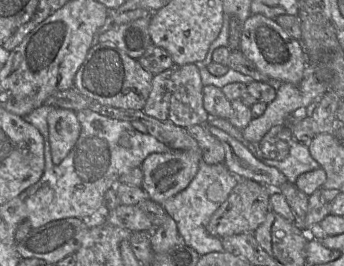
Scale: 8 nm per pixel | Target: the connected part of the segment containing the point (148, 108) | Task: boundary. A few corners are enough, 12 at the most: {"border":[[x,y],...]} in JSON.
{"border":[[200,69],[154,75],[143,111],[184,128],[205,125]]}

